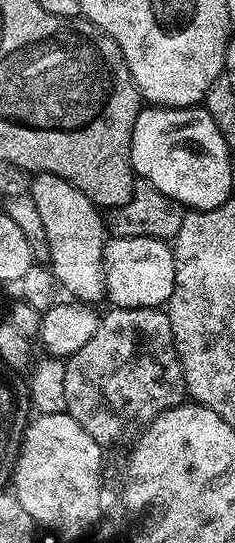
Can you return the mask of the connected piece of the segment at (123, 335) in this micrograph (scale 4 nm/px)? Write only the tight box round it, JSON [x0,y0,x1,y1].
[64,307,188,447]

